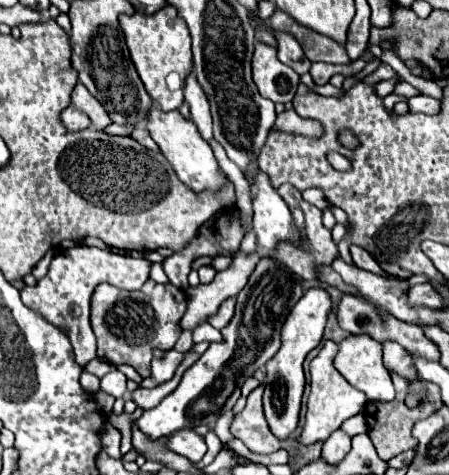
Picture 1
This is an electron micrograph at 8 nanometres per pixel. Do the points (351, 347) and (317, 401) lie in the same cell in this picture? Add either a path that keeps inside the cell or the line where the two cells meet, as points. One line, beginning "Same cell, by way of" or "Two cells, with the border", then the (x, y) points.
Two cells, with the border (339, 343), (339, 352), (334, 360), (334, 366), (354, 388), (361, 390), (366, 395), (367, 402)

